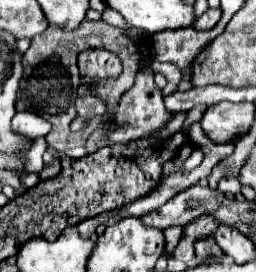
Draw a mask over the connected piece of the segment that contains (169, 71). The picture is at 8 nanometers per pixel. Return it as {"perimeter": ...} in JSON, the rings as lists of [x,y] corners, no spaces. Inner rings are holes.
{"perimeter":[[[153,61],[153,63],[151,63],[151,69],[153,69],[153,71],[163,73],[163,75],[165,75],[165,79],[167,79],[167,85],[165,85],[165,89],[163,89],[163,95],[173,93],[173,91],[177,89],[179,81],[183,79],[181,71],[179,71],[175,65],[171,65],[171,63],[159,63],[159,61]]]}

